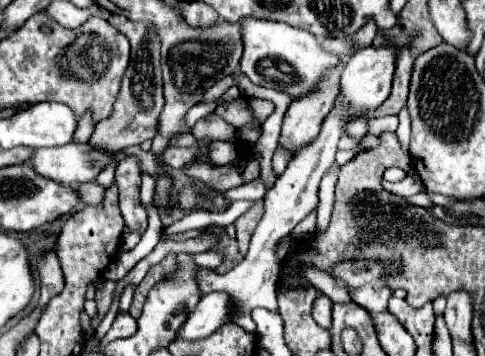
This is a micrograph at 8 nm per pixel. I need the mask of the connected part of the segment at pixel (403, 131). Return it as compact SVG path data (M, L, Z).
M404 107L400 113L398 113L398 119L400 119L400 125L398 125L398 139L402 143L402 147L408 149L408 143L410 143L410 115L408 115L408 109Z

